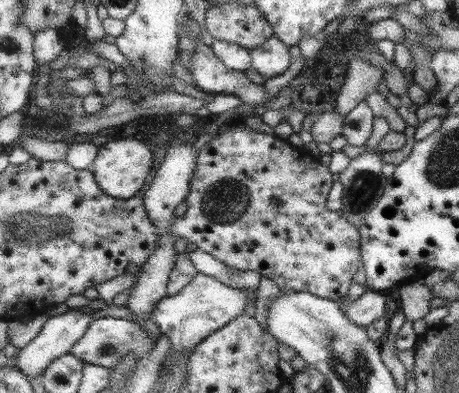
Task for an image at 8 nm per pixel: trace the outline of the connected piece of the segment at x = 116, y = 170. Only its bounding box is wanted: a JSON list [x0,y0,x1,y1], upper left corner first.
[94,136,154,199]

